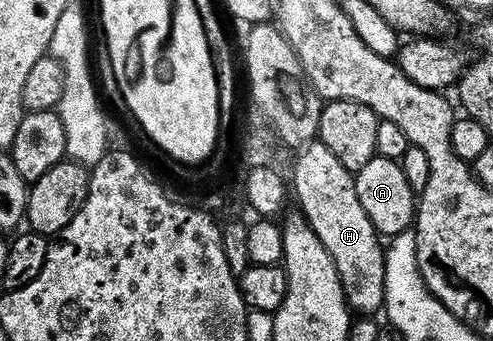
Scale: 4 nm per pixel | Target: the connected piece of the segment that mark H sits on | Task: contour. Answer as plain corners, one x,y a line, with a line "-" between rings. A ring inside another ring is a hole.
311,141
297,152
294,168
288,171
288,183
292,195
298,198
297,210
308,221
308,225
320,237
320,245
328,249
332,265
340,277
344,289
346,305
351,312
370,317
373,311
382,311
386,302
386,266
384,265
383,240
378,230
368,221
368,213
360,206
360,197
356,197
354,176
324,144

